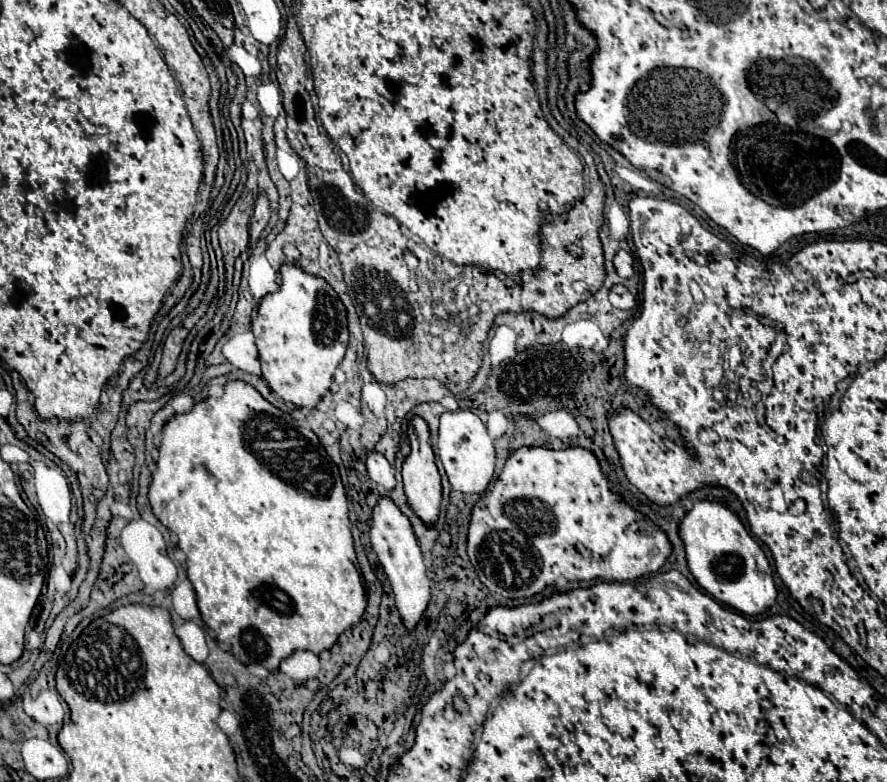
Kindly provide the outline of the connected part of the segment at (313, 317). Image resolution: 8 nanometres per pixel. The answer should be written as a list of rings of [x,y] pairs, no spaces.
[[[290,263],[282,265],[282,267],[280,267],[280,273],[282,273],[282,285],[280,285],[280,289],[278,289],[276,293],[266,295],[266,297],[260,301],[260,305],[258,305],[258,315],[256,315],[256,319],[252,321],[252,333],[254,333],[254,337],[256,337],[256,347],[258,347],[260,363],[262,363],[262,377],[264,377],[264,381],[270,385],[270,389],[272,389],[274,393],[278,393],[286,403],[292,403],[292,405],[296,405],[296,407],[300,407],[300,409],[314,409],[314,407],[320,403],[320,397],[324,397],[324,393],[330,391],[334,369],[336,369],[338,363],[342,361],[344,351],[346,351],[346,345],[348,345],[346,309],[344,309],[344,305],[340,303],[340,299],[338,299],[338,295],[334,293],[334,289],[332,289],[324,279],[320,279],[320,277],[312,277],[312,275],[304,273],[300,267],[290,265]]]

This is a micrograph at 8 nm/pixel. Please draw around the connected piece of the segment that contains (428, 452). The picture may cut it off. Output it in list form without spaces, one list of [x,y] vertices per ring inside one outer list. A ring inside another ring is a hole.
[[[414,415],[408,421],[408,439],[410,439],[410,453],[406,455],[402,463],[402,477],[404,477],[404,491],[408,497],[410,507],[418,513],[418,517],[426,523],[432,525],[440,513],[440,499],[442,499],[442,485],[440,485],[440,473],[436,467],[436,457],[430,445],[430,429],[428,423]]]

